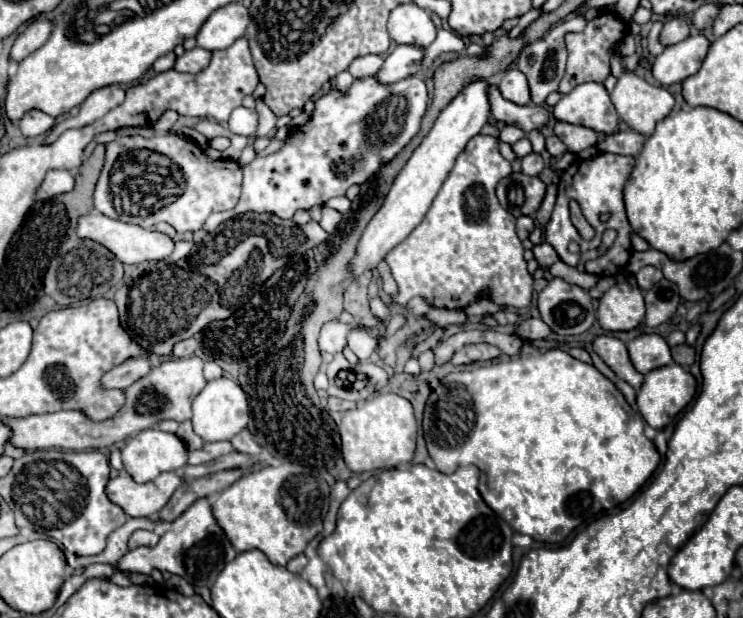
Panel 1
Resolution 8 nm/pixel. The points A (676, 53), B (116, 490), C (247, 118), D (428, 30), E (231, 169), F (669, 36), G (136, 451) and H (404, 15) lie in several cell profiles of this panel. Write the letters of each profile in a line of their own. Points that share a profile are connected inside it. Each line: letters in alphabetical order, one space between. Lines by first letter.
A
B
C
D H
E
F
G

